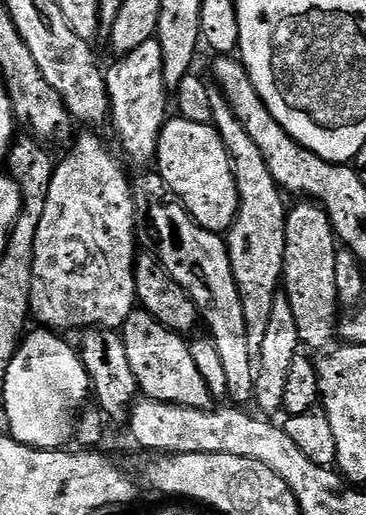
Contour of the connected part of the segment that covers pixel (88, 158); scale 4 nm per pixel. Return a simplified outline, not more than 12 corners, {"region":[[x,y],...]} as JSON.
{"region":[[93,133],[57,163],[30,313],[118,330],[136,309],[131,175]]}

